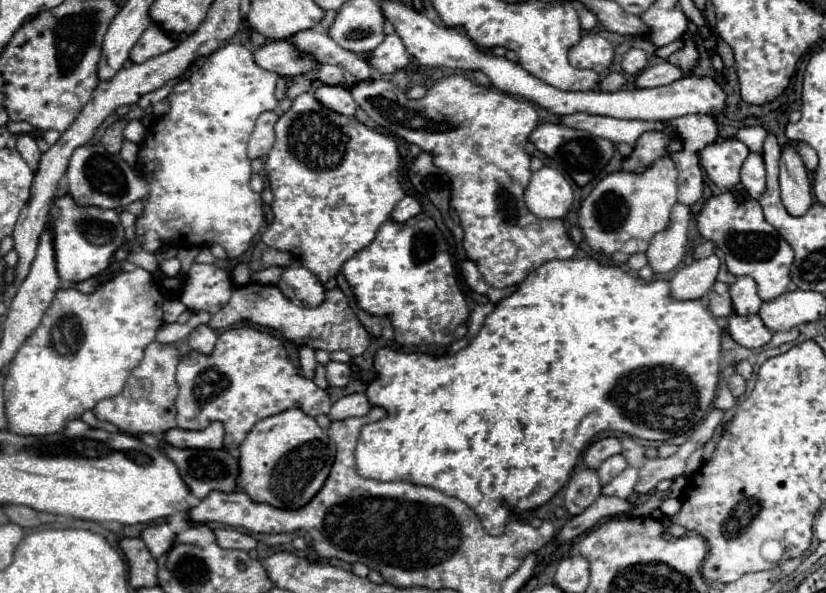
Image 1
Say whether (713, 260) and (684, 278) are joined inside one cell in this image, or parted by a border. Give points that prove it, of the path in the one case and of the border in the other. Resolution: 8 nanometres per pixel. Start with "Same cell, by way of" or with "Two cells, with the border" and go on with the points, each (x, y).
Same cell, by way of (698, 271)

